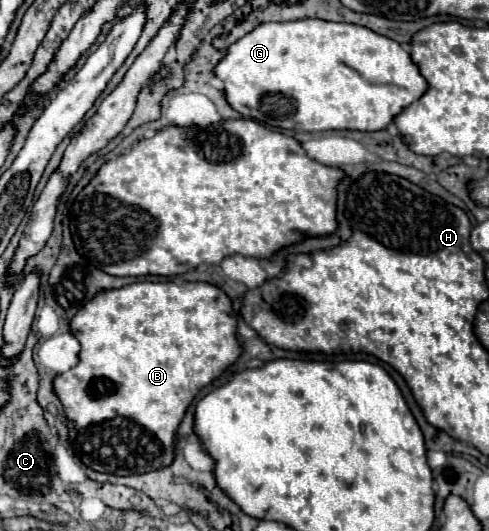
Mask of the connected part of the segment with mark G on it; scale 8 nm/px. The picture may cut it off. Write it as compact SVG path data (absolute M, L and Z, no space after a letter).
M317 18L257 26L227 50L215 74L225 82L227 102L243 118L303 132L385 130L429 88L395 40L363 26Z

